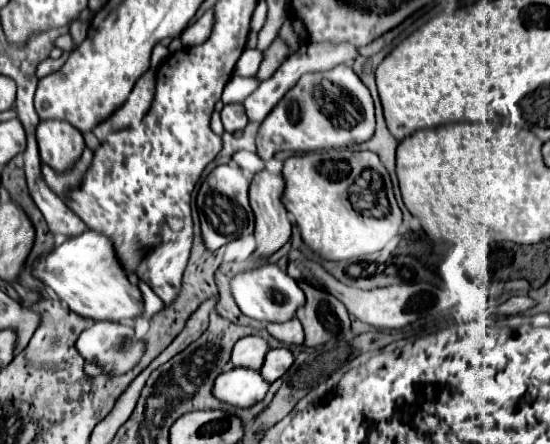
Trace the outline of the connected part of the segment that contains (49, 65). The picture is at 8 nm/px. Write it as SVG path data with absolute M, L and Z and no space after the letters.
M63 54L63 58L61 60L45 60L45 62L41 62L41 66L37 66L37 78L45 78L45 76L49 76L51 72L55 72L55 70L59 70L61 66L63 66L63 62L65 62L65 58L67 58L67 54Z

